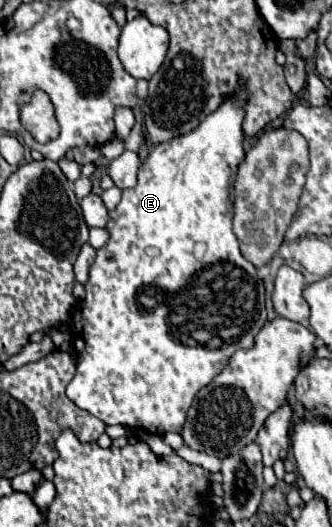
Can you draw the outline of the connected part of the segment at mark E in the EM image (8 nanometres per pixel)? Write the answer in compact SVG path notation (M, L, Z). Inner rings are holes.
M238 80L238 88L224 96L222 104L216 108L216 112L208 114L192 132L184 136L176 136L176 140L168 140L158 144L146 162L142 162L138 172L138 184L134 188L122 190L122 200L116 210L110 212L110 220L106 224L106 230L110 232L110 240L104 248L98 250L98 256L90 268L90 280L86 284L86 298L80 302L78 312L74 312L70 322L70 332L74 338L74 350L78 354L78 368L74 380L66 388L66 396L82 410L94 414L104 424L120 424L132 430L142 430L154 436L162 436L166 432L178 432L184 426L188 408L196 396L196 392L212 382L214 376L218 376L230 362L232 354L242 348L252 348L256 334L260 328L268 322L266 320L266 306L264 306L264 284L256 274L256 268L252 262L248 262L238 248L238 240L232 232L232 175L236 174L238 166L244 160L244 132L242 132L242 120L244 120L244 104L248 102L248 90L244 80ZM198 330L212 332L210 342L198 342L194 334Z

